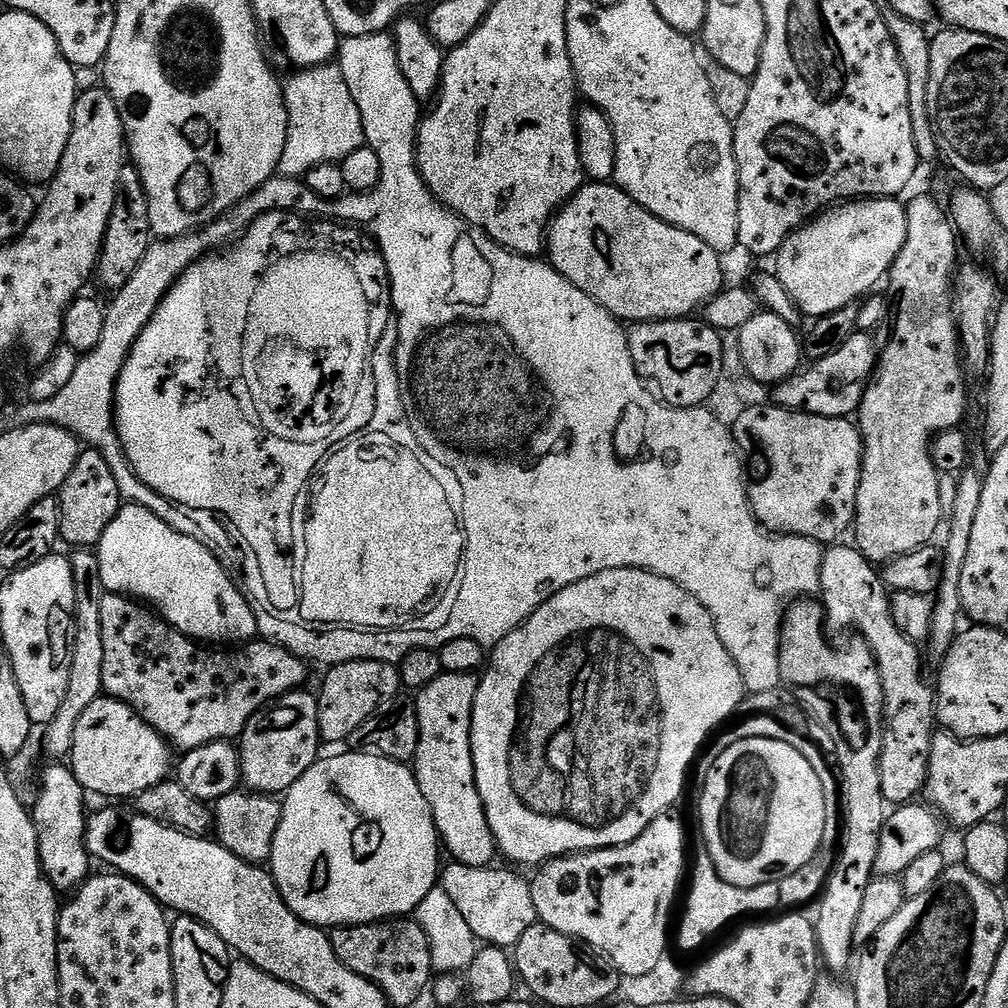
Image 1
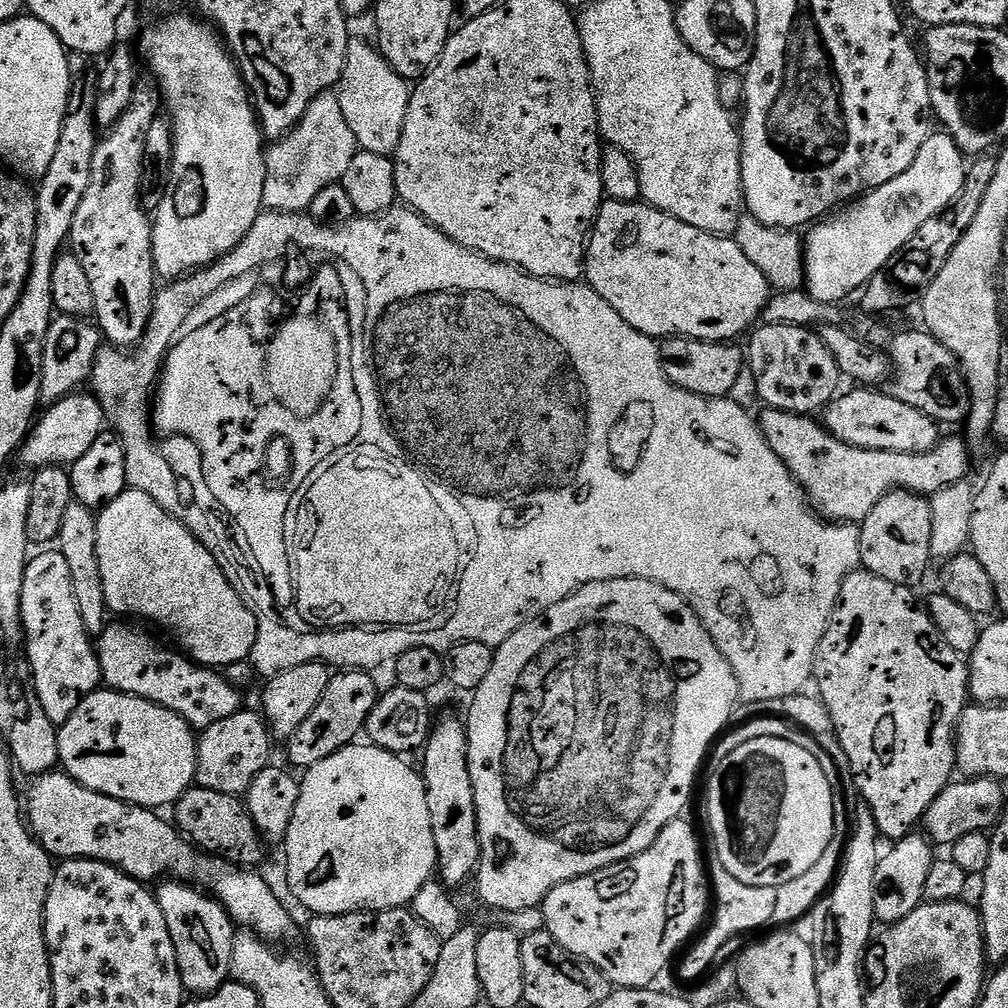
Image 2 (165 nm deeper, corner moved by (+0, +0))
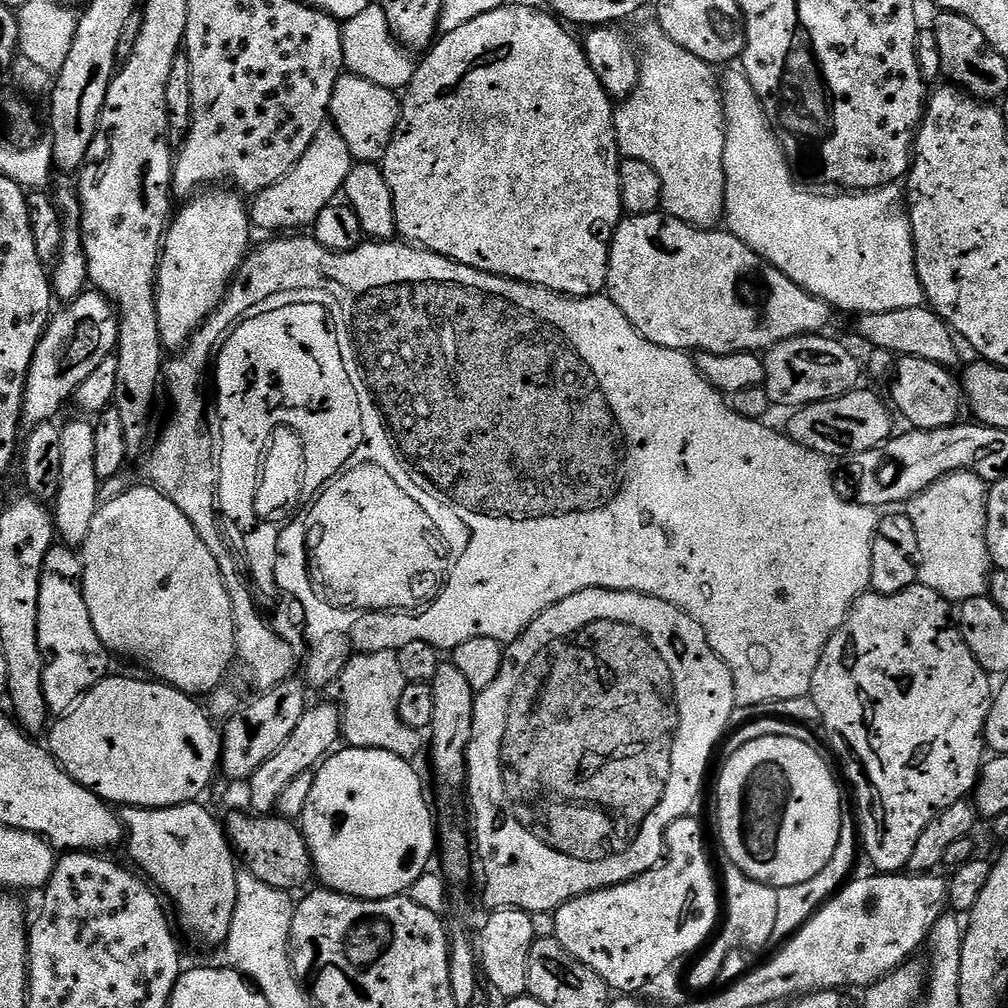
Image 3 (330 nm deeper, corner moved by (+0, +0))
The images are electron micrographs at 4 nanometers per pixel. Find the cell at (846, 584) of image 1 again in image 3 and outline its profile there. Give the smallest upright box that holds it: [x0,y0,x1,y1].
[810,582,994,874]

